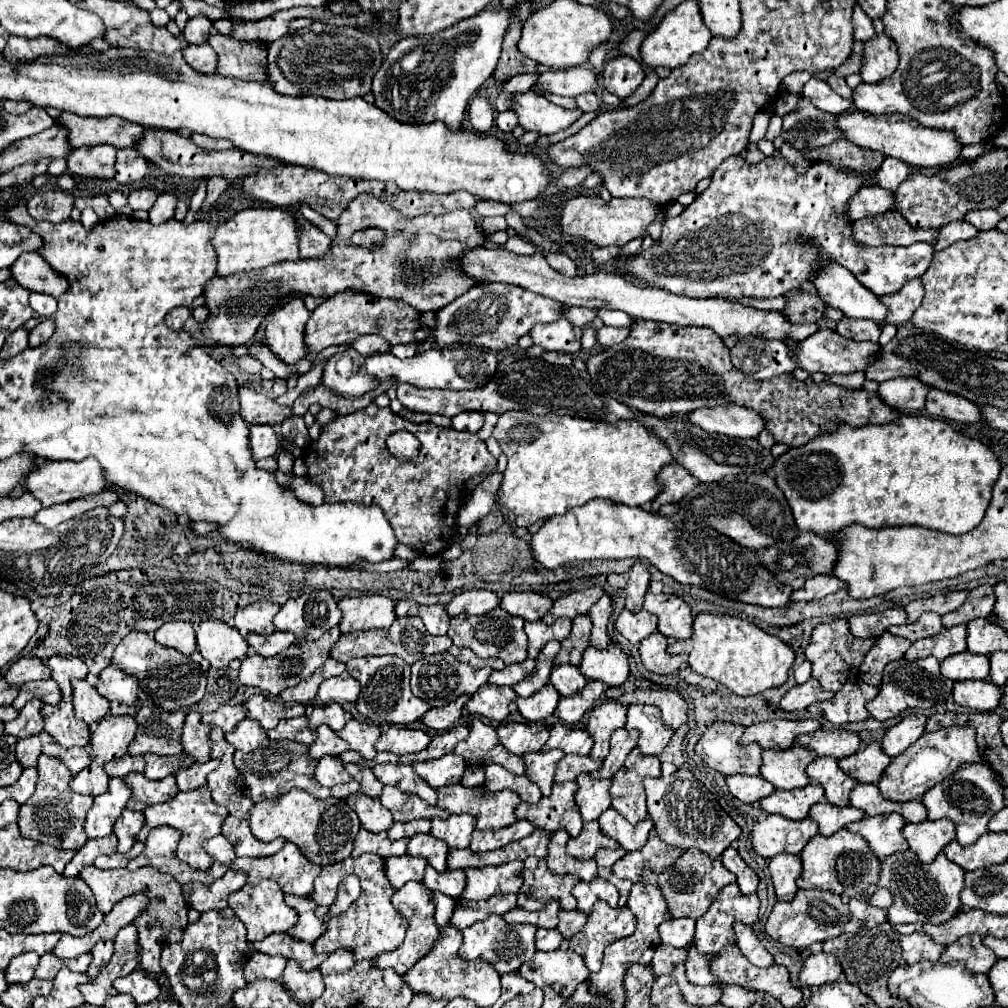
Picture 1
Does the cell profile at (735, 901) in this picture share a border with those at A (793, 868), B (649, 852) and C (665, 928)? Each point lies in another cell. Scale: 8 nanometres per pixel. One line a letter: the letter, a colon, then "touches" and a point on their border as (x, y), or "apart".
A: apart
B: apart
C: touches (694, 932)

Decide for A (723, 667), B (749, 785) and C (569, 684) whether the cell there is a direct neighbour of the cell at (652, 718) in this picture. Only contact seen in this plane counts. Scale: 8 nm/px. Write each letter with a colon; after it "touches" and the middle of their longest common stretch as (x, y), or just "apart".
A: apart
B: apart
C: apart

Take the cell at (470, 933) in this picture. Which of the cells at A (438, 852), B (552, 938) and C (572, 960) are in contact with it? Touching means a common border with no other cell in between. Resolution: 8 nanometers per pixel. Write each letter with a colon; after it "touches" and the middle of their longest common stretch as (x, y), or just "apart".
A: apart
B: touches (534, 940)
C: touches (526, 961)

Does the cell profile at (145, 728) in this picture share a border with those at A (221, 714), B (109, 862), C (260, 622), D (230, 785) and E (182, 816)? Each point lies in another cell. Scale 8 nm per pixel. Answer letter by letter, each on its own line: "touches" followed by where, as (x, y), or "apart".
A: apart
B: apart
C: apart
D: apart
E: apart

